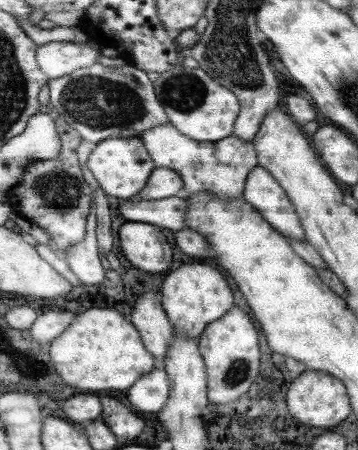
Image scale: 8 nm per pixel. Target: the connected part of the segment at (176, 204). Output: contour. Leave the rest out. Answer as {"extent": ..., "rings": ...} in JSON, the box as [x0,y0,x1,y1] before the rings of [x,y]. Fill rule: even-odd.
{"extent":[120,195,188,234],"rings":[[[183,195],[155,201],[128,201],[120,205],[120,212],[127,221],[164,226],[171,230],[171,234],[176,230],[184,229],[186,209],[188,209],[188,202]]]}

